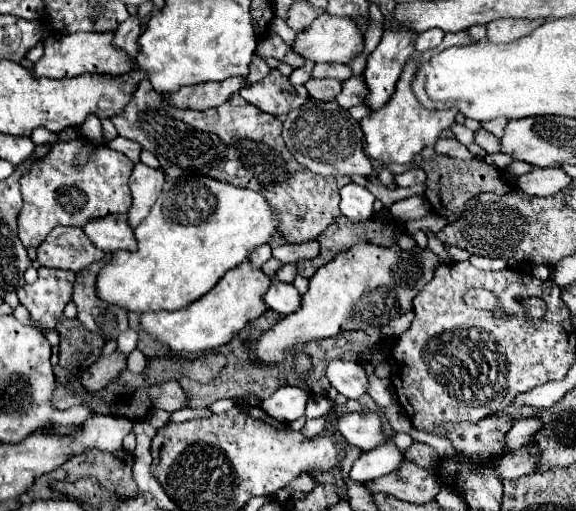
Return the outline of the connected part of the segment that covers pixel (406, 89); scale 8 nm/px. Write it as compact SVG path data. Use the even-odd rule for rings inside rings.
M468 31L446 33L444 39L442 39L442 43L438 47L428 49L428 51L422 51L422 53L416 51L416 53L412 53L406 59L406 65L404 65L404 71L402 71L402 75L398 79L398 85L396 85L394 95L388 99L388 103L384 107L376 109L372 115L368 115L368 117L364 117L360 121L360 127L364 131L364 139L366 139L366 153L372 159L378 159L378 161L382 161L386 165L390 165L390 163L408 163L426 145L432 145L436 141L436 137L440 135L442 129L448 129L454 123L454 117L456 117L458 109L452 107L452 109L446 109L446 111L428 111L414 97L412 79L416 75L418 65L426 63L434 53L440 53L442 49L452 47L452 45L470 45L470 43L472 43L472 37L468 35Z

